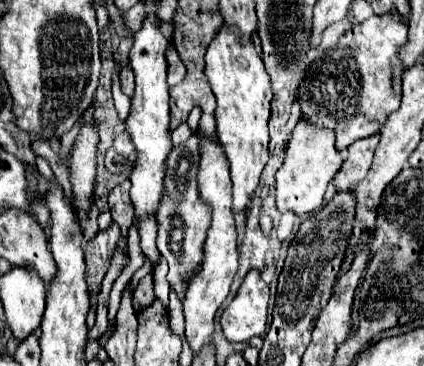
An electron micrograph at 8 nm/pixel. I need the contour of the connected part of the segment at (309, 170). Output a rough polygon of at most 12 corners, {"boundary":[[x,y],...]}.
{"boundary":[[297,122],[275,174],[279,212],[323,204],[343,158],[333,130]]}

